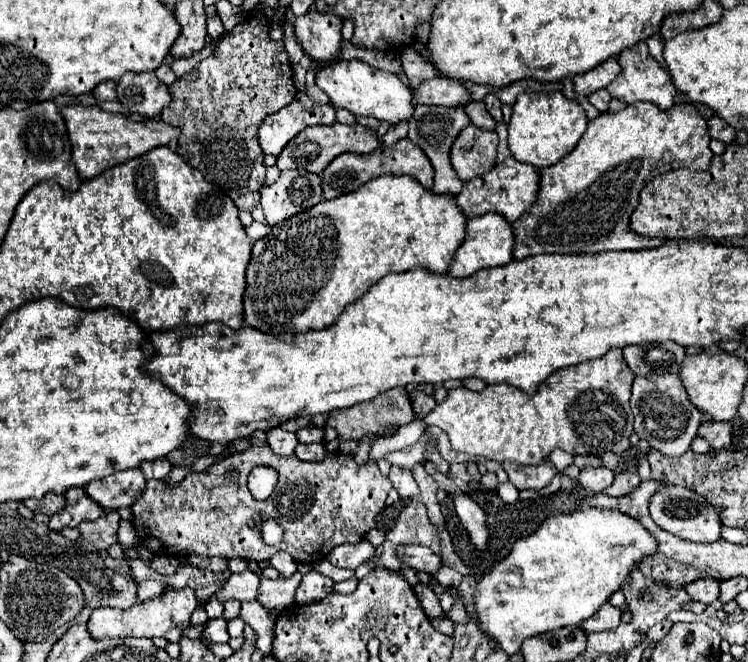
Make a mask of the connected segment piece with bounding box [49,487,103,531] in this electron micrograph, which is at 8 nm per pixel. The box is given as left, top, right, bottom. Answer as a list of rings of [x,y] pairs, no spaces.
[[[71,487],[65,493],[65,507],[51,517],[49,527],[61,531],[63,527],[77,527],[81,521],[95,521],[103,513],[103,507],[95,505],[81,487]]]

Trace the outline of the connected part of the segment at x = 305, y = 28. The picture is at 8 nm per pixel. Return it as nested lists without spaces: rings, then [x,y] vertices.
[[[307,13],[297,17],[295,33],[301,39],[305,53],[309,53],[321,65],[333,65],[339,59],[343,43],[343,19],[333,13]]]

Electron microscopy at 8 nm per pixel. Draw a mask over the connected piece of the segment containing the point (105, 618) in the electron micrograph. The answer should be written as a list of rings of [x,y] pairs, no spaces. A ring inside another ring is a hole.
[[[167,589],[163,597],[155,597],[147,603],[133,605],[131,609],[95,609],[91,619],[89,619],[89,633],[93,639],[103,639],[103,637],[165,637],[167,641],[177,643],[181,639],[181,629],[189,627],[189,617],[191,617],[191,601],[185,599],[187,589]]]

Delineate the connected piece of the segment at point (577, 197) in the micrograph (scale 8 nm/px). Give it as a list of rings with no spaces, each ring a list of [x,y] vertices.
[[[633,103],[633,105],[627,105],[625,109],[621,109],[619,113],[603,113],[599,115],[597,119],[589,121],[589,127],[585,131],[585,135],[579,139],[577,147],[567,155],[563,157],[559,163],[547,167],[547,169],[541,169],[539,171],[539,191],[537,191],[537,199],[535,203],[531,205],[531,209],[527,209],[511,227],[513,227],[513,235],[515,235],[515,245],[513,245],[513,259],[523,259],[523,257],[529,257],[529,255],[541,255],[541,253],[601,253],[601,251],[625,251],[625,249],[653,249],[653,247],[659,247],[663,245],[665,241],[659,241],[659,239],[651,239],[651,237],[641,237],[641,235],[635,235],[629,227],[631,223],[631,213],[635,211],[637,207],[637,201],[639,201],[639,193],[641,189],[657,175],[663,175],[663,173],[669,173],[669,171],[675,171],[675,169],[691,169],[691,171],[705,171],[709,165],[711,165],[711,159],[713,159],[713,153],[709,149],[709,137],[707,137],[707,123],[705,119],[699,117],[697,109],[691,105],[691,103],[681,103],[681,105],[673,105],[671,109],[667,111],[661,111],[657,109],[653,103]]]

